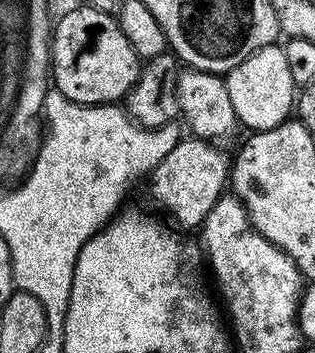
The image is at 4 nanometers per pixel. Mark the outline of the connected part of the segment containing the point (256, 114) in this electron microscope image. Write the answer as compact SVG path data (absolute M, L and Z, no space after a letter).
M282 45L266 46L253 52L253 56L241 60L237 68L227 73L225 81L240 127L248 126L246 129L251 132L268 130L292 117L297 87L285 61Z

